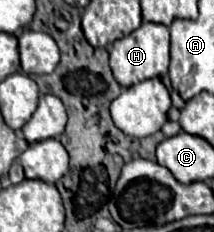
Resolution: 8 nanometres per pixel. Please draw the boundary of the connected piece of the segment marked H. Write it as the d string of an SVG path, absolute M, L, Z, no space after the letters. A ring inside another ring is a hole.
M143 22L129 36L115 40L109 46L109 66L111 66L113 78L123 88L149 80L149 78L163 76L169 68L169 30L167 30L167 26L155 24L155 22Z

